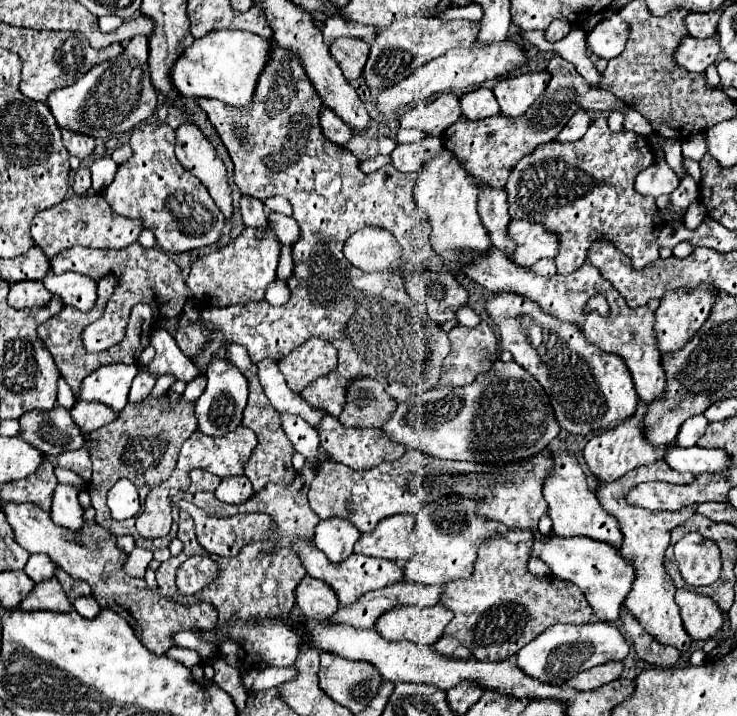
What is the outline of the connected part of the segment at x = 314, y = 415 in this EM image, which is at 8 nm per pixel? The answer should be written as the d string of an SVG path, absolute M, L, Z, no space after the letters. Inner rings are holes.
M267 357L265 361L259 361L257 367L259 367L261 387L277 411L291 411L291 413L303 417L313 427L317 427L321 423L321 417L325 417L325 411L311 407L309 403L305 403L301 399L301 395L291 391L273 359Z

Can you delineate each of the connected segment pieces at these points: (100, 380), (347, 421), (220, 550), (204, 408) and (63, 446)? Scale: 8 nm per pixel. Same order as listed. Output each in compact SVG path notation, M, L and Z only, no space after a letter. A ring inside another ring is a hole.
M125 363L105 365L83 379L79 399L105 403L113 411L123 411L135 375L137 375L135 365L125 365Z
M369 377L353 379L347 387L345 409L337 417L345 427L383 427L397 407L383 385Z
M179 501L179 507L185 507L191 517L195 519L195 533L197 533L197 541L199 545L213 555L219 557L235 557L239 553L239 549L243 545L247 545L253 539L267 539L271 537L269 529L271 529L271 519L267 515L261 513L251 513L251 515L235 515L228 518L213 517L213 515L205 515L205 511L201 511L199 507L195 507L189 501Z
M213 357L213 361L209 363L205 375L209 379L207 389L197 399L197 405L195 405L197 431L201 431L203 435L209 435L209 437L219 437L241 425L243 409L247 405L247 381L229 360L217 359L217 357Z
M51 409L47 413L47 421L43 411L29 411L19 419L19 423L19 437L47 457L57 457L59 453L85 447L85 437L77 429L75 421L69 417L67 409Z

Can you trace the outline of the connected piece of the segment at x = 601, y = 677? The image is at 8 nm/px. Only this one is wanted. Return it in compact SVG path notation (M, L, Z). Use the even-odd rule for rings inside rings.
M603 663L603 665L597 665L589 671L581 671L577 673L573 679L567 681L569 687L577 689L577 691L591 691L591 689L597 689L601 685L607 685L615 679L619 679L623 671L623 663Z

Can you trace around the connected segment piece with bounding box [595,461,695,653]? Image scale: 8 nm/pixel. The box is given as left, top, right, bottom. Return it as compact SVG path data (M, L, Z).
M657 461L653 465L645 465L641 469L633 469L631 473L627 473L625 477L617 479L615 483L607 483L607 485L599 485L597 487L597 499L601 503L601 507L617 519L619 529L623 533L623 545L621 545L621 553L625 557L629 557L633 561L635 567L635 581L633 581L633 589L625 599L627 611L641 623L643 629L647 629L647 633L653 635L655 641L671 645L675 649L679 649L681 653L689 651L691 647L691 637L685 633L683 629L683 621L677 609L677 603L673 599L675 595L675 585L673 579L667 575L667 571L663 569L663 557L665 557L665 549L669 545L669 533L673 527L685 523L691 515L693 515L693 505L681 509L681 511L647 511L641 507L631 507L625 503L623 495L627 489L633 489L635 485L643 483L643 481L671 481L671 483L691 483L695 479L693 473L677 473L673 471L665 461Z

